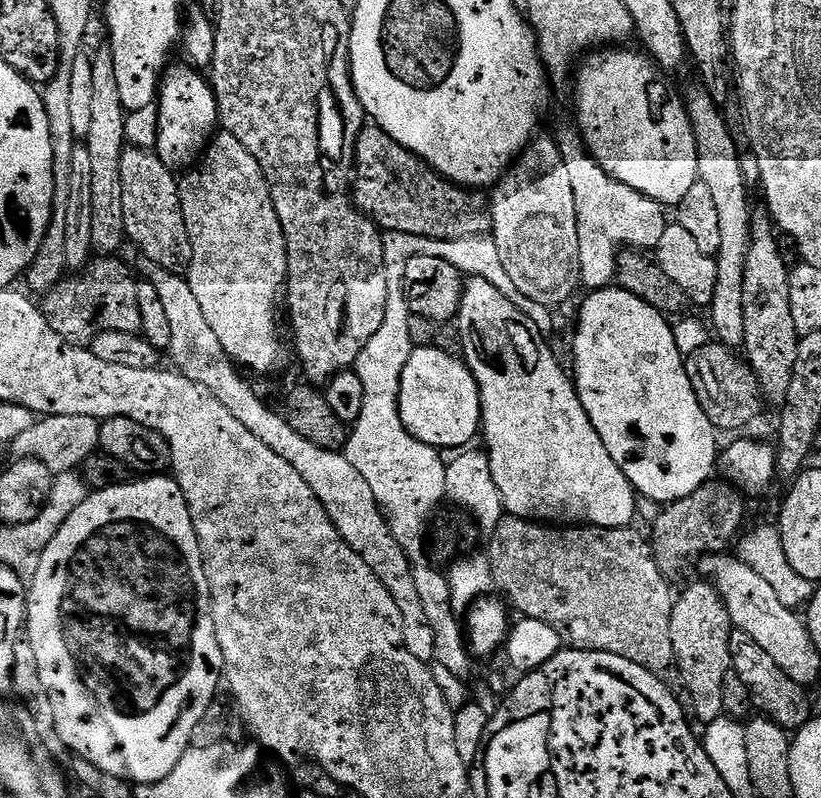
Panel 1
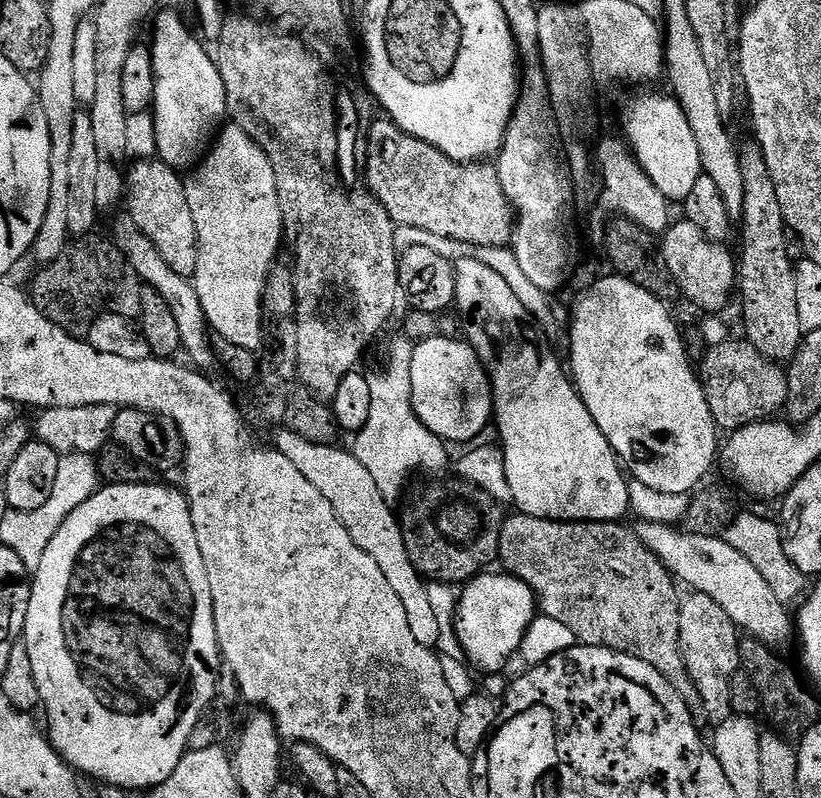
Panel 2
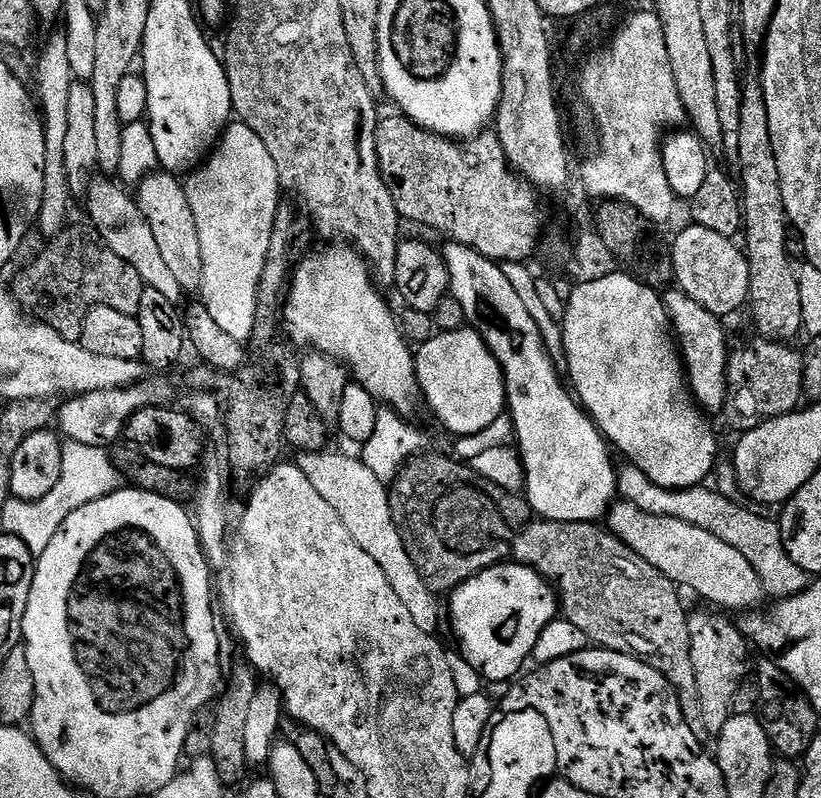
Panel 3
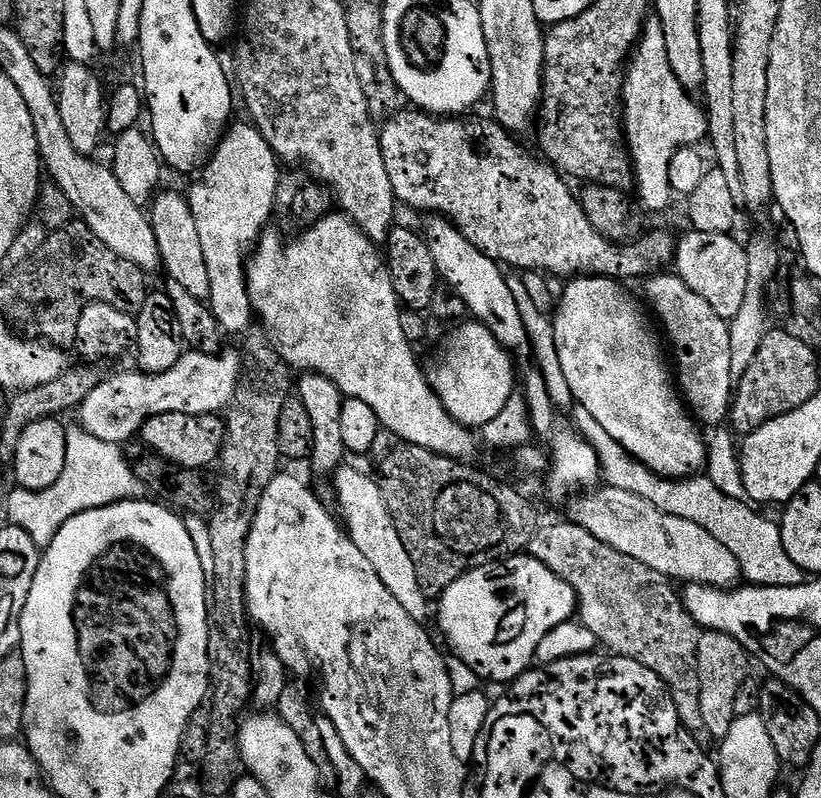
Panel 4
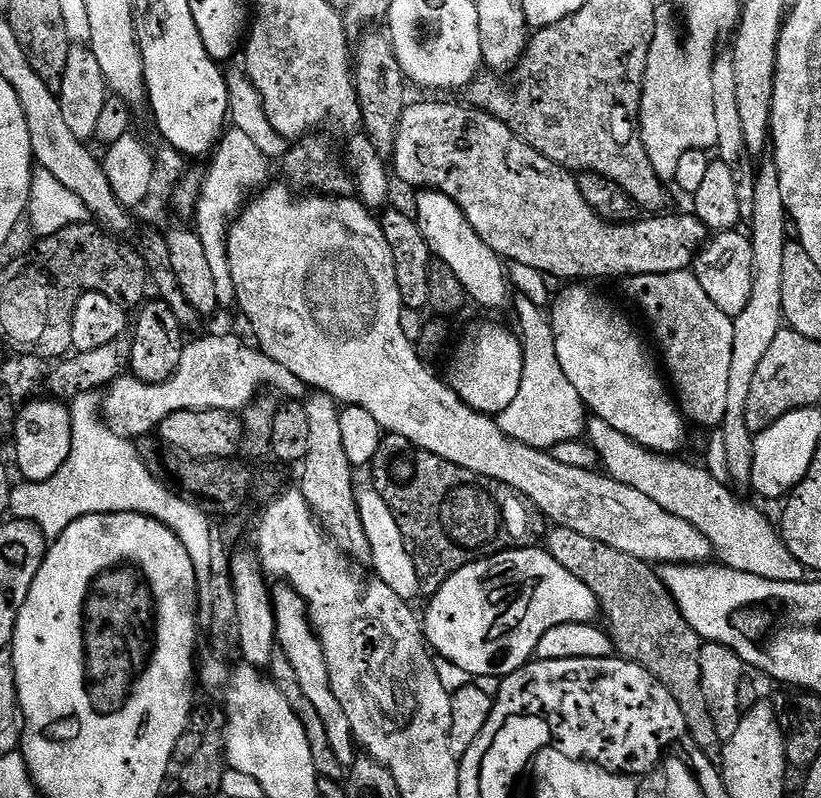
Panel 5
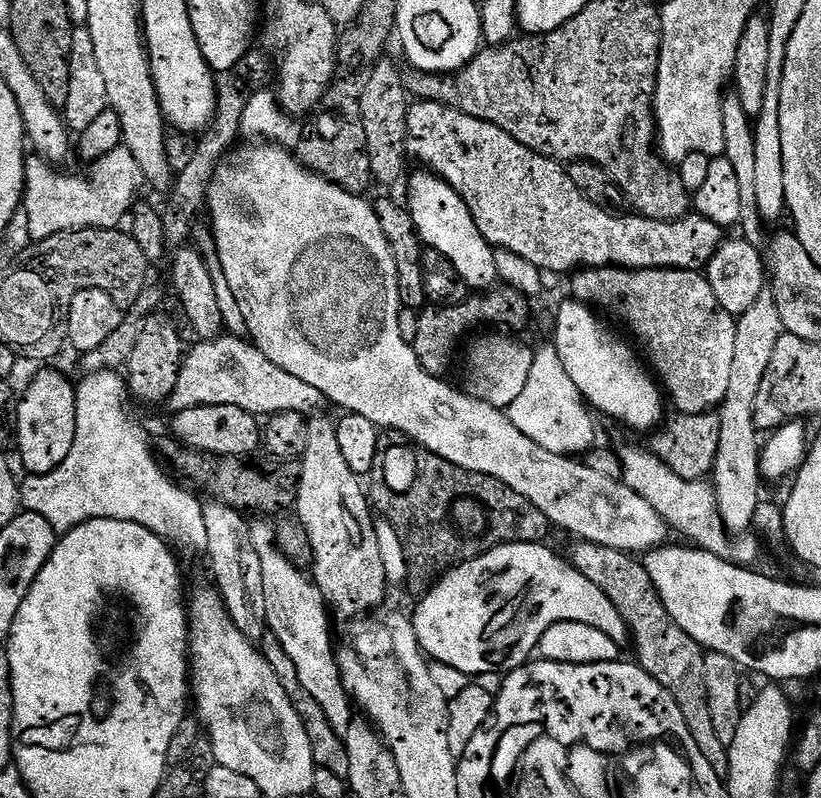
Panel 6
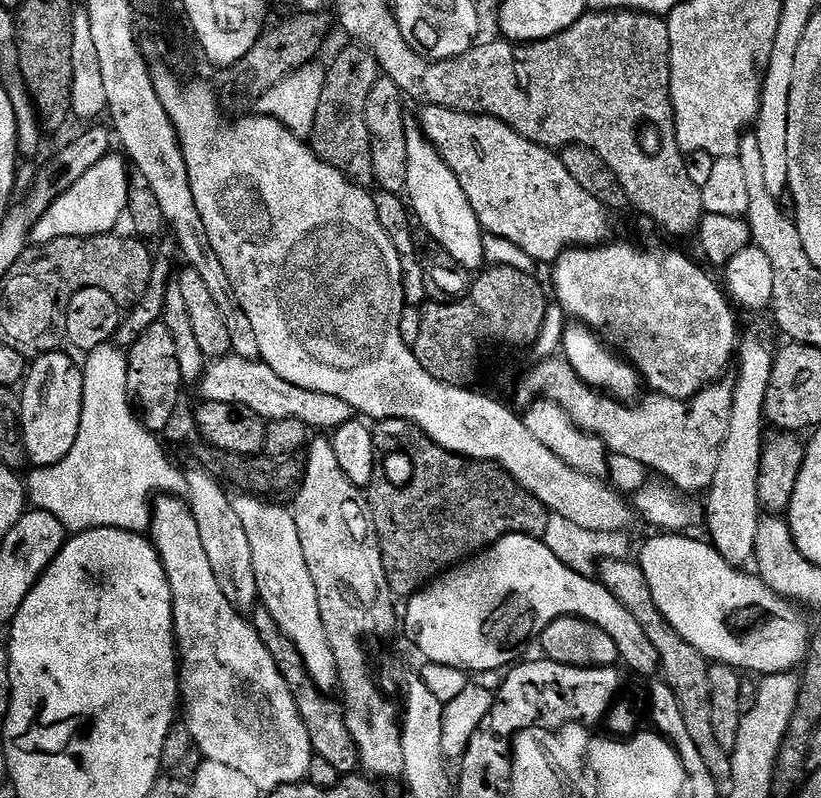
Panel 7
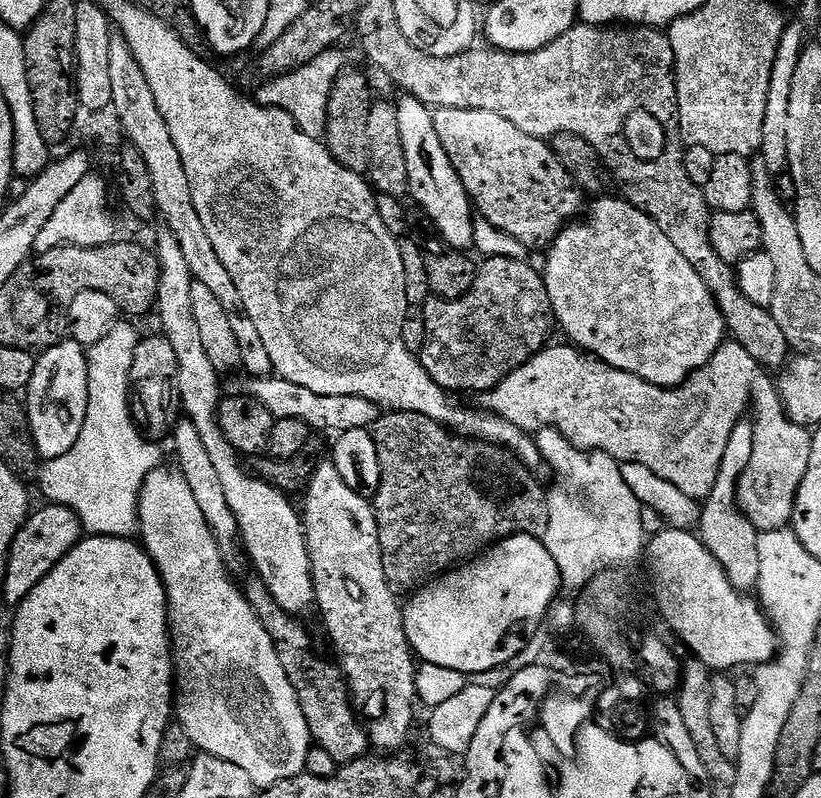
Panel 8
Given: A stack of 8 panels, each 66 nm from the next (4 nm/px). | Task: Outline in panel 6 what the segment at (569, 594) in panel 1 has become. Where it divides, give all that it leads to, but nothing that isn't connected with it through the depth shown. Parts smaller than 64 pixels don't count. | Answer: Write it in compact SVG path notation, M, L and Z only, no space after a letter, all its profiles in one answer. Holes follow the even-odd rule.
M580 540L573 544L576 545L572 548L572 556L570 555L572 567L590 578L590 582L601 588L610 602L614 602L620 617L628 626L634 648L636 644L634 656L637 663L663 688L670 690L674 702L678 702L678 710L682 710L682 718L688 727L689 739L693 740L693 747L701 748L706 754L711 753L711 748L717 747L718 741L714 734L714 724L710 722L710 708L706 698L705 649L694 643L669 618L643 563L635 555L589 540Z

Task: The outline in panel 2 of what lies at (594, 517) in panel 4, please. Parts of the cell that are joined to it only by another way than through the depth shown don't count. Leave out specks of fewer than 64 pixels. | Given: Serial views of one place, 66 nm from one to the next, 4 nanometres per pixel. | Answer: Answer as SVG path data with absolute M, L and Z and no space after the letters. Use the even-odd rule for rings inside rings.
M650 521L637 523L634 531L681 585L689 584L692 592L714 598L714 602L718 602L718 606L730 614L741 633L769 646L784 644L791 636L793 639L794 620L788 617L789 609L775 596L774 590L770 590L766 578L758 574L758 569L723 538L703 536L670 524Z

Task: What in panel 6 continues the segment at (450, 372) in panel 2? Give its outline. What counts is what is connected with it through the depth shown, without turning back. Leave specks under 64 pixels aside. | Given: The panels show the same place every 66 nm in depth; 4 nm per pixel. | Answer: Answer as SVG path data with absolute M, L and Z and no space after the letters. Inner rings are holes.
M502 332L489 333L476 339L468 350L464 388L476 400L505 411L522 394L529 382L530 369L536 357L535 349L508 337L511 335Z

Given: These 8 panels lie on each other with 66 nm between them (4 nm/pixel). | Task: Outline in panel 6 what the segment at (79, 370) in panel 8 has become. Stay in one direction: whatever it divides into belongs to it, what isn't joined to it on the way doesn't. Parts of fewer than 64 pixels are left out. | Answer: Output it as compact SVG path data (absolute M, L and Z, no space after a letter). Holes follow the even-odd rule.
M40 372L28 384L16 405L15 447L20 447L20 460L25 473L34 476L50 474L70 454L76 437L76 384L60 372Z

